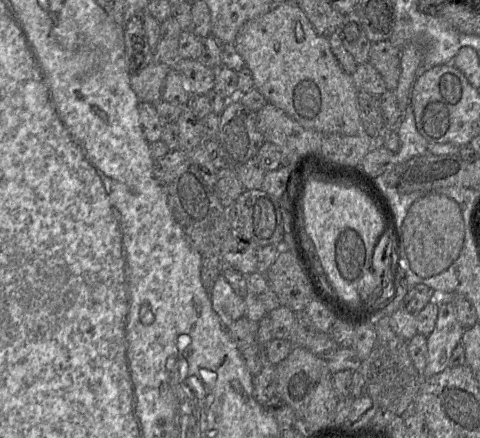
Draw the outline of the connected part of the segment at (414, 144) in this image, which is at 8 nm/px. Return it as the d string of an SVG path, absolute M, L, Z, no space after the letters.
M411 100L397 126L397 134L400 139L400 148L395 153L395 165L428 153L428 143L416 128Z

